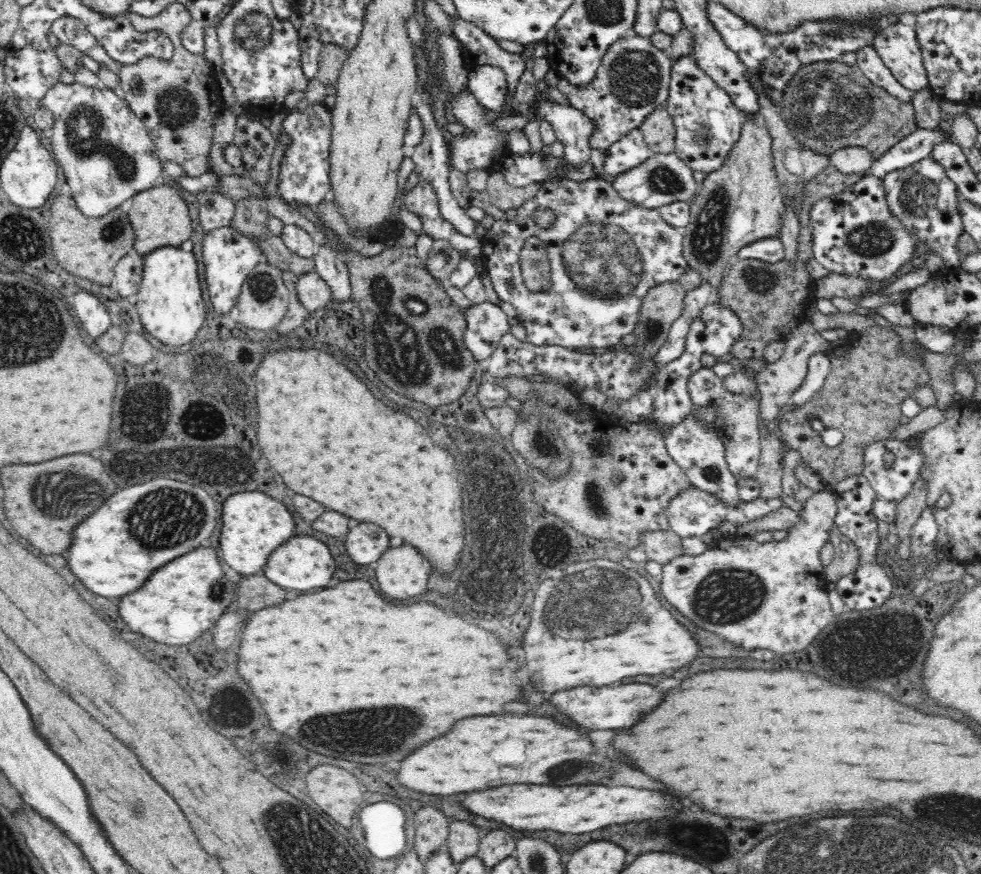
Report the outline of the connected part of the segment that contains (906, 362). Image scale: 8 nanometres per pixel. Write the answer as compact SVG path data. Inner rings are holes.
M876 325L865 330L864 334L855 334L852 351L845 360L834 361L824 386L806 404L800 408L786 412L778 417L778 435L784 440L788 449L796 450L802 460L810 465L821 477L829 490L841 480L854 474L863 474L863 450L873 442L888 439L894 429L901 428L904 419L901 415L902 401L910 396L916 386L929 384L930 377L920 363L912 355L904 355L901 339L897 332L886 330ZM836 428L843 434L843 441L835 448L829 448L820 437L820 429Z

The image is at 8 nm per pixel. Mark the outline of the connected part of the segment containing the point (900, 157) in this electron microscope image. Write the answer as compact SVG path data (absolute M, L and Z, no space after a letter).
M942 127L917 128L902 140L899 140L886 154L873 161L869 172L878 178L884 178L892 171L912 166L923 158L931 156L935 146L948 139L949 133Z

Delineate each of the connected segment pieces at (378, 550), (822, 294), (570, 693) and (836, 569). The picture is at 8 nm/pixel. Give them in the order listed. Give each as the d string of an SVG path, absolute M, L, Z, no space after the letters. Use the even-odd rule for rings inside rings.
M358 524L348 532L345 546L356 564L372 564L388 550L388 534L376 524Z
M834 273L814 282L816 282L815 299L826 298L831 301L835 297L843 299L858 298L869 294L868 290L871 287L871 282Z
M620 684L620 686L578 686L574 690L562 690L552 694L550 704L562 712L570 722L584 726L588 730L616 730L616 728L630 728L634 726L642 714L652 710L660 704L662 694L652 688L650 684Z
M836 525L831 530L828 541L835 547L834 562L829 568L829 577L841 578L859 568L859 549L851 539L837 529Z

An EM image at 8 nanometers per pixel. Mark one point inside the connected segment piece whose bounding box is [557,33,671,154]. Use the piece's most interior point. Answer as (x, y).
(633, 80)

